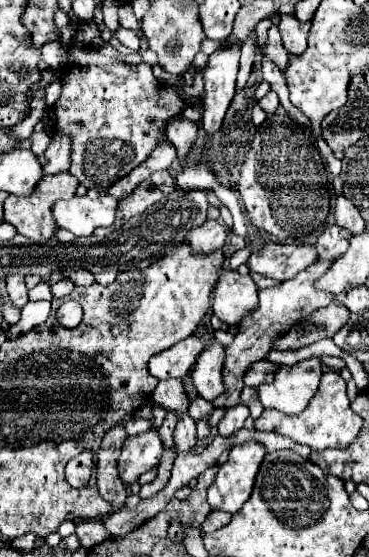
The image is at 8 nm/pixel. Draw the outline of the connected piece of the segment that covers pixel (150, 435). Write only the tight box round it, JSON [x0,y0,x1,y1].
[117,429,163,485]

